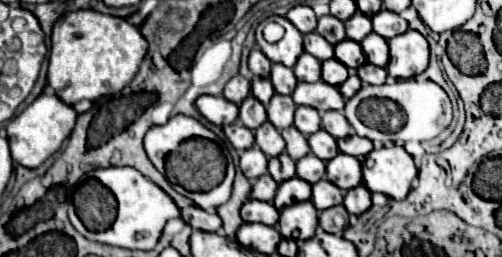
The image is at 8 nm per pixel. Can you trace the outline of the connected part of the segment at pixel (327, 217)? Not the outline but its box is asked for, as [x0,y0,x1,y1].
[319,205,347,233]

